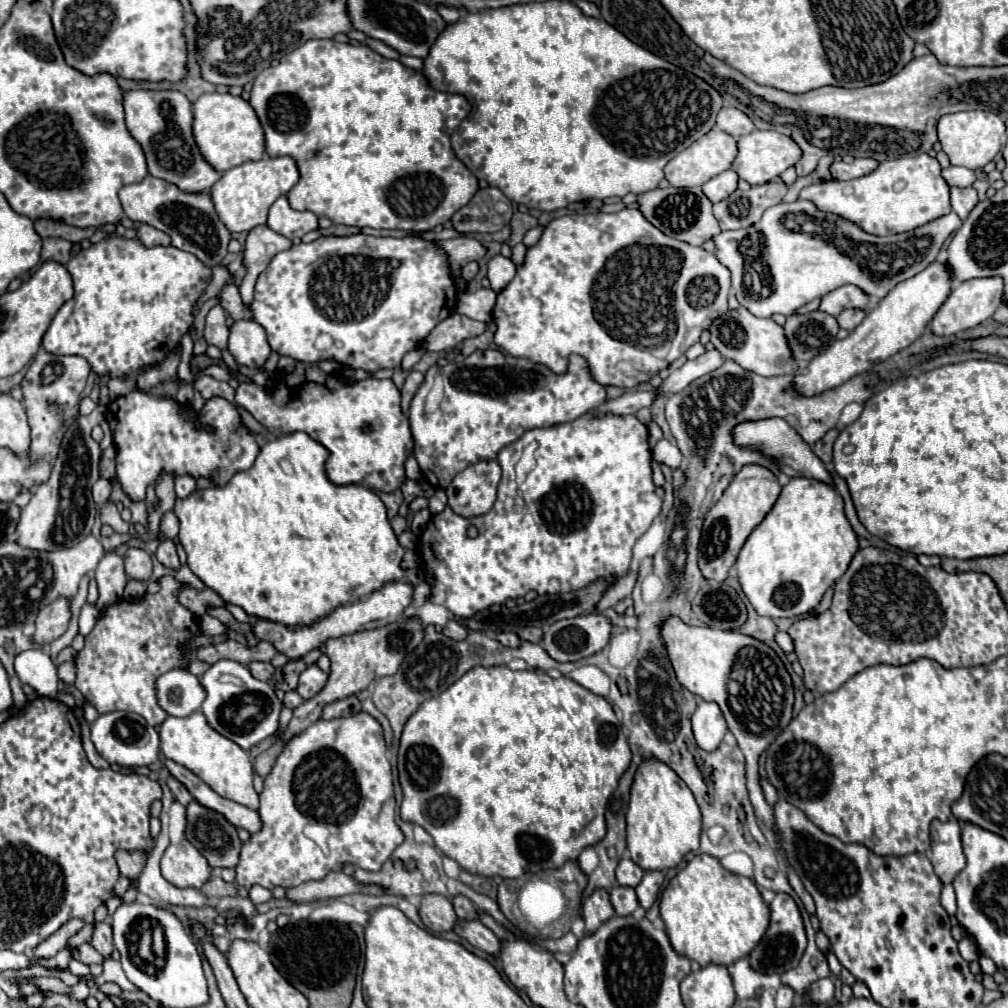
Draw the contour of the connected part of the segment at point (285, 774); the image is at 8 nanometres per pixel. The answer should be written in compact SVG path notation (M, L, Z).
M356 713L332 721L320 719L310 725L284 747L272 773L264 779L258 813L264 827L244 843L236 867L236 883L246 889L252 885L268 889L274 889L276 885L282 885L284 889L296 887L306 881L322 879L330 871L340 871L344 863L352 863L366 871L378 871L390 853L404 841L404 835L394 821L396 799L392 767L386 757L380 723L368 713Z

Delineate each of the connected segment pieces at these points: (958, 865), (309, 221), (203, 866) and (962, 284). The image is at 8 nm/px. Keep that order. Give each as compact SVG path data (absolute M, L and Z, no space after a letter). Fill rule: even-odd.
M932 821L930 841L930 861L936 875L942 883L952 883L966 865L960 843L960 825L952 821Z
M282 195L270 207L266 225L272 231L276 231L276 233L280 233L280 235L284 235L288 239L294 239L294 237L306 235L308 231L318 229L318 217L314 213L310 213L310 211L292 209L286 195Z
M188 841L180 845L170 843L162 855L160 869L164 879L176 887L200 889L212 875L208 861Z
M978 277L970 281L956 281L950 297L944 301L944 305L934 315L930 329L936 335L956 335L960 331L972 329L988 321L1000 303L1002 303L1002 277Z

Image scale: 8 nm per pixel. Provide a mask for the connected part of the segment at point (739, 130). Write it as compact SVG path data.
M724 107L724 109L718 113L716 125L718 125L724 133L730 133L732 137L740 137L740 135L752 133L752 131L756 129L754 123L750 121L750 117L744 115L742 111L734 109L734 107Z

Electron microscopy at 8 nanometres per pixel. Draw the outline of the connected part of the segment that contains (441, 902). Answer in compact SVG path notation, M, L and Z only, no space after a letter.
M426 895L426 897L422 897L420 917L422 917L424 925L430 931L436 931L436 933L452 931L456 921L458 921L458 917L454 913L454 907L452 907L452 901L442 897L442 895Z

